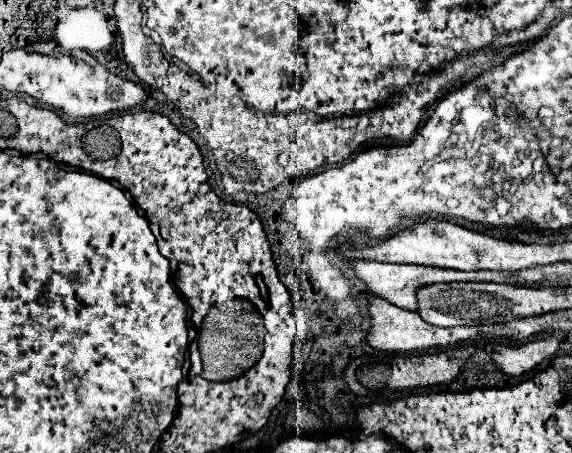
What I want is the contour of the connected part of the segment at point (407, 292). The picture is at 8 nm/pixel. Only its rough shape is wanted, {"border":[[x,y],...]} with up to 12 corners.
{"border":[[351,261],[369,293],[417,311],[415,291],[441,269]]}

